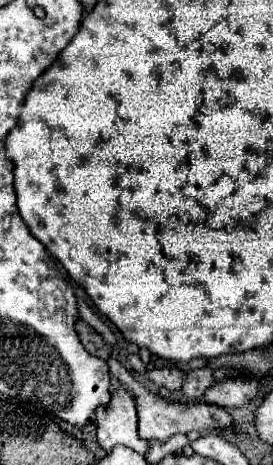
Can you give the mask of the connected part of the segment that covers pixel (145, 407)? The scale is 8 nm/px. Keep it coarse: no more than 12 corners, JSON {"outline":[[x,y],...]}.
{"outline":[[114,358],[110,374],[134,394],[140,438],[230,428],[214,404],[168,402]]}

